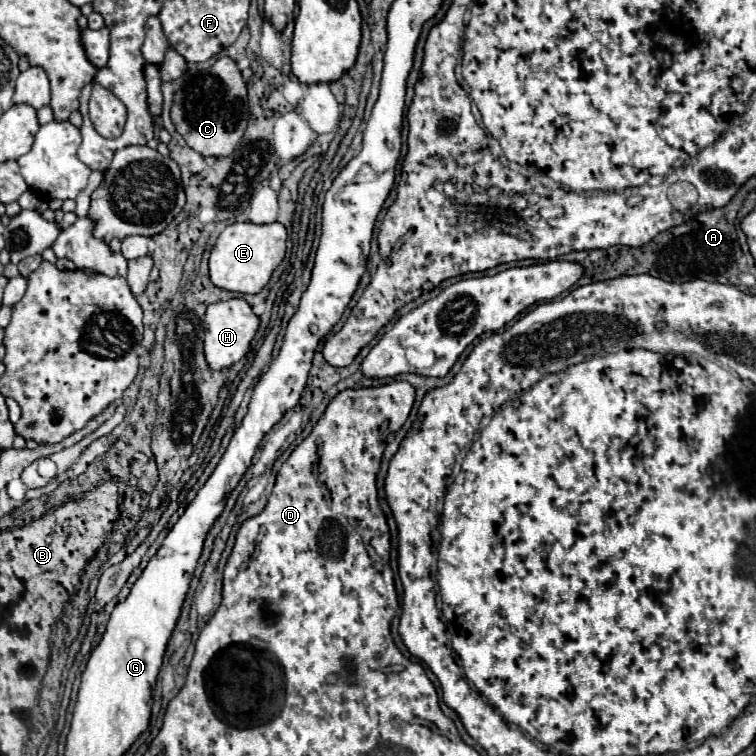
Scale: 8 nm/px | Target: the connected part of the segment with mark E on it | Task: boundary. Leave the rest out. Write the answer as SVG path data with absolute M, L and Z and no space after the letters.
M232 223L228 225L212 253L210 253L210 279L216 287L236 293L258 293L270 281L272 271L280 265L286 253L286 227L282 223L254 225L254 223Z

